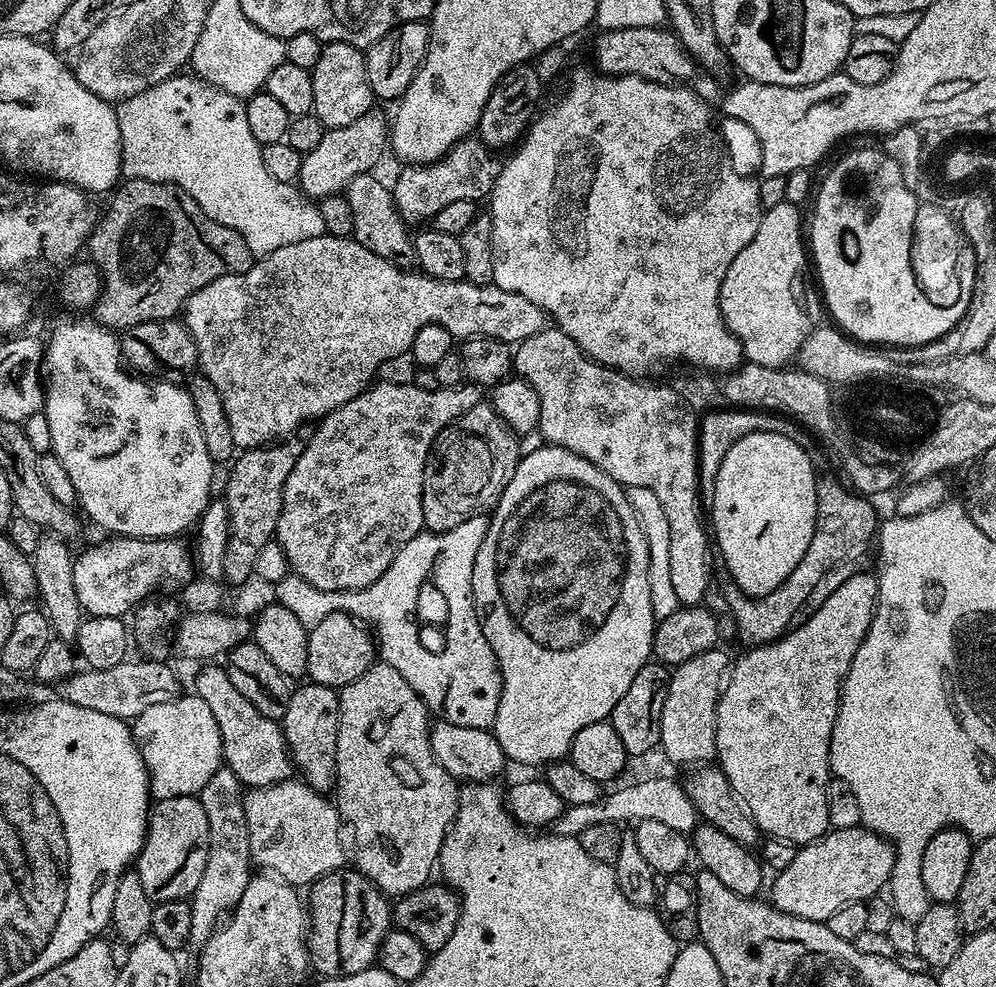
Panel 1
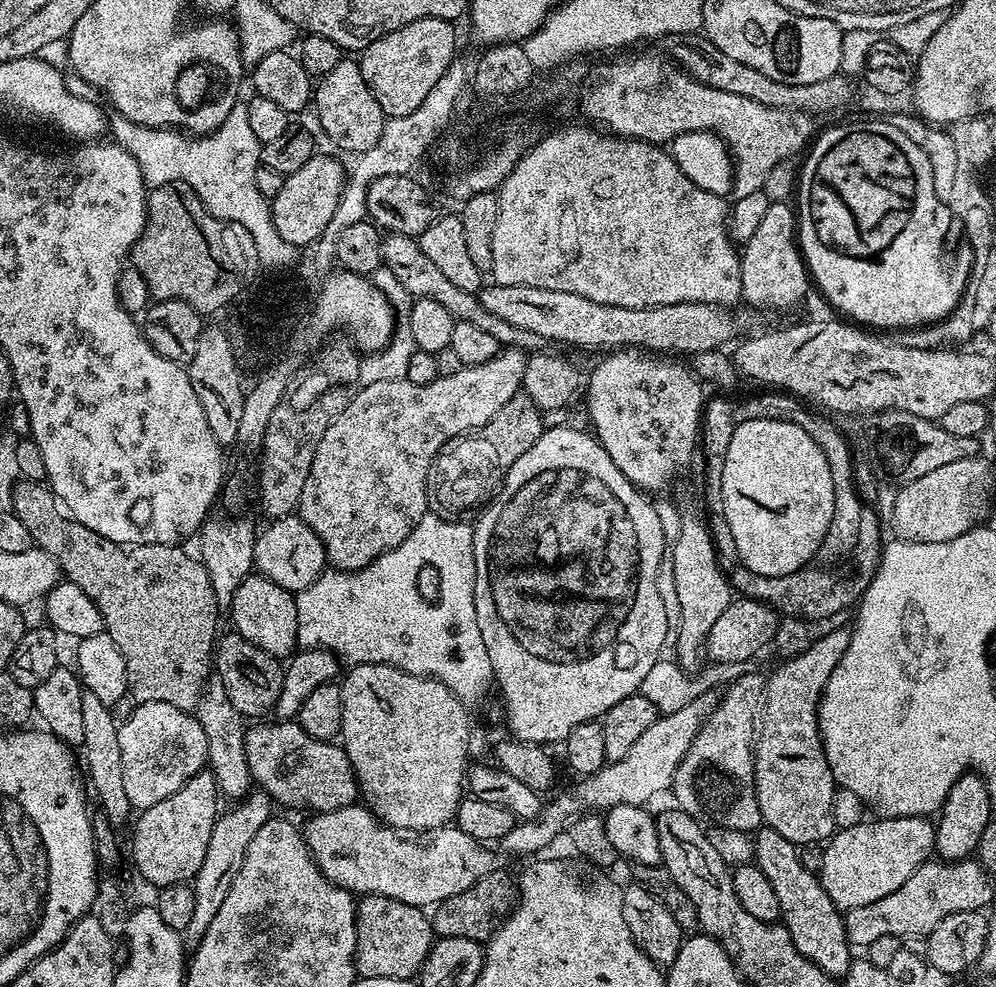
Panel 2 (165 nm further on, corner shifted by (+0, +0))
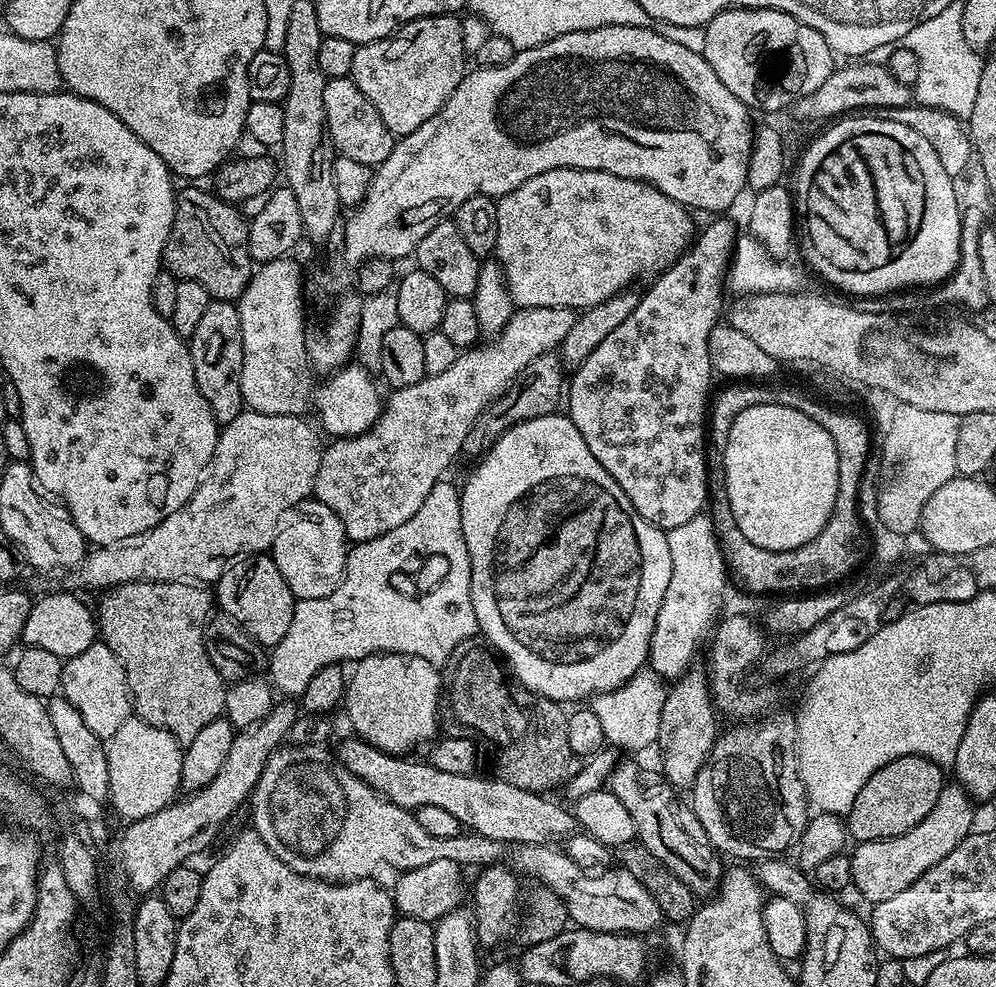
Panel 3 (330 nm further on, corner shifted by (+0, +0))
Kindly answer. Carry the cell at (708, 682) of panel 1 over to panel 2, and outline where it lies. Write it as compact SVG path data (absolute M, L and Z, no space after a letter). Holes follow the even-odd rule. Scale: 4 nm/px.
M748 672L722 692L719 704L705 718L673 776L670 795L676 799L673 800L675 807L699 820L701 825L749 834L761 827L753 733L758 728L765 687L763 675L760 677L756 672Z

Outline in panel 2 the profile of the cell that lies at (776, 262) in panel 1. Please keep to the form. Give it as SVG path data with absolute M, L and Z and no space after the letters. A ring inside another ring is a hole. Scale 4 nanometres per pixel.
M769 203L758 230L742 246L742 300L756 308L792 308L808 292L810 273L798 243L798 216L791 203Z

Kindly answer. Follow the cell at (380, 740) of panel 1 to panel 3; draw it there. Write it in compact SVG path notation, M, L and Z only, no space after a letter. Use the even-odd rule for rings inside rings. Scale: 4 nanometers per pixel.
M373 652L366 659L355 661L353 668L356 669L352 676L350 672L346 680L342 708L343 711L348 711L348 720L356 731L353 733L359 739L392 756L415 753L412 752L415 748L423 749L429 742L437 739L436 727L440 724L440 712L442 716L442 672L437 665L414 654Z

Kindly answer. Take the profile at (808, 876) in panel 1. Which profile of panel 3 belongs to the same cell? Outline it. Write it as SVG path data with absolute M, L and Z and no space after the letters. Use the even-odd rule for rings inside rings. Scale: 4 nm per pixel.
M945 783L941 796L932 810L913 829L898 837L880 841L857 843L850 852L852 862L851 887L859 892L869 905L886 902L886 898L894 898L894 894L902 894L906 886L913 884L930 866L942 862L962 838L973 831L972 807L974 801L959 784Z

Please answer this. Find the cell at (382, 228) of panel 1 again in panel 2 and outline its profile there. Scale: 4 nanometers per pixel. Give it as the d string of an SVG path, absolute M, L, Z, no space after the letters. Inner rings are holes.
M396 233L385 235L380 243L380 256L381 263L394 272L402 286L414 298L428 297L434 302L441 303L456 320L473 323L475 327L480 327L483 331L492 334L501 347L509 347L510 340L516 340L516 336L520 336L520 330L516 326L511 326L510 322L505 322L502 318L495 317L486 310L475 293L461 290L454 282L448 281L447 277L435 268L434 262L431 262L430 258L422 253L420 243L415 237Z

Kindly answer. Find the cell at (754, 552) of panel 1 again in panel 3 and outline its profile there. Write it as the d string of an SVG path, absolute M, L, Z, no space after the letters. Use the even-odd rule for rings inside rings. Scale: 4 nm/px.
M750 406L734 418L722 456L724 481L734 522L738 522L738 530L742 530L754 546L762 546L762 550L773 553L794 550L798 546L806 546L806 542L814 539L822 526L826 526L838 494L838 450L834 450L834 438L830 438L830 434L826 434L814 418L806 418L806 414L790 406Z

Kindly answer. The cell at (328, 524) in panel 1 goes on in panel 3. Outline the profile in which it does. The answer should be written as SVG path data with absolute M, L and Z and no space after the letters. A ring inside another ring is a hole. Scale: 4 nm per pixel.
M562 306L516 308L504 328L495 333L496 340L461 351L454 366L448 367L442 374L424 376L422 382L414 382L414 386L395 389L392 397L387 397L380 417L367 432L333 439L333 444L324 448L322 462L318 466L314 496L341 519L347 539L361 544L382 534L390 534L390 530L414 518L414 514L418 514L418 506L426 502L426 494L430 494L430 490L434 490L437 482L447 473L444 471L451 466L452 459L460 451L465 451L468 436L478 417L508 391L508 387L520 377L526 366L530 366L530 362L534 362L534 358L553 351L563 342L574 327L576 317L573 309Z

